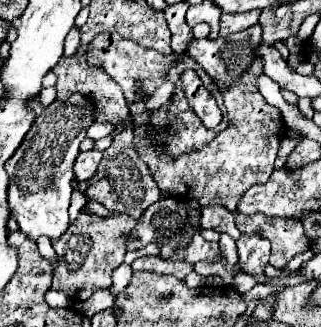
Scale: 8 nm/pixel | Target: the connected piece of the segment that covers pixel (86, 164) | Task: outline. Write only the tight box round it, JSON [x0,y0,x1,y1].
[74,151,102,181]

